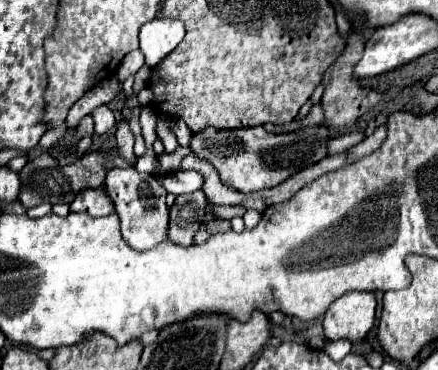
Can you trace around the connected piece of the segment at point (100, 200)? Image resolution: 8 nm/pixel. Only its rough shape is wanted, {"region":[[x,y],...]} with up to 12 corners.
{"region":[[101,188],[83,190],[71,212],[107,216],[113,202]]}

